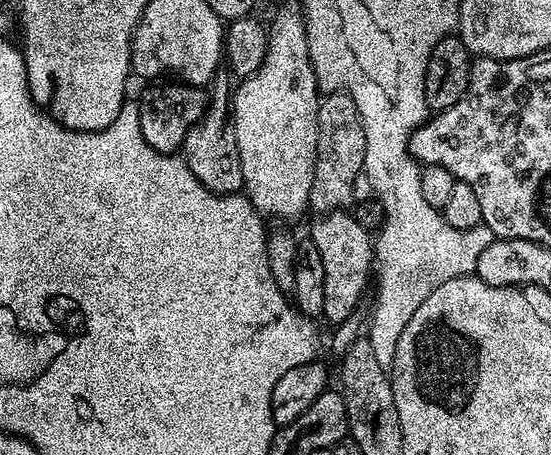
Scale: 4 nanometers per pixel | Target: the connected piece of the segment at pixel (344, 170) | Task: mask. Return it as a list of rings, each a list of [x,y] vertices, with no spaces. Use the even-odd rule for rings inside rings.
[[[345,92],[328,93],[320,100],[317,115],[317,147],[313,167],[313,187],[309,191],[309,209],[312,214],[338,213],[355,201],[353,179],[365,163],[365,131],[357,103]]]

